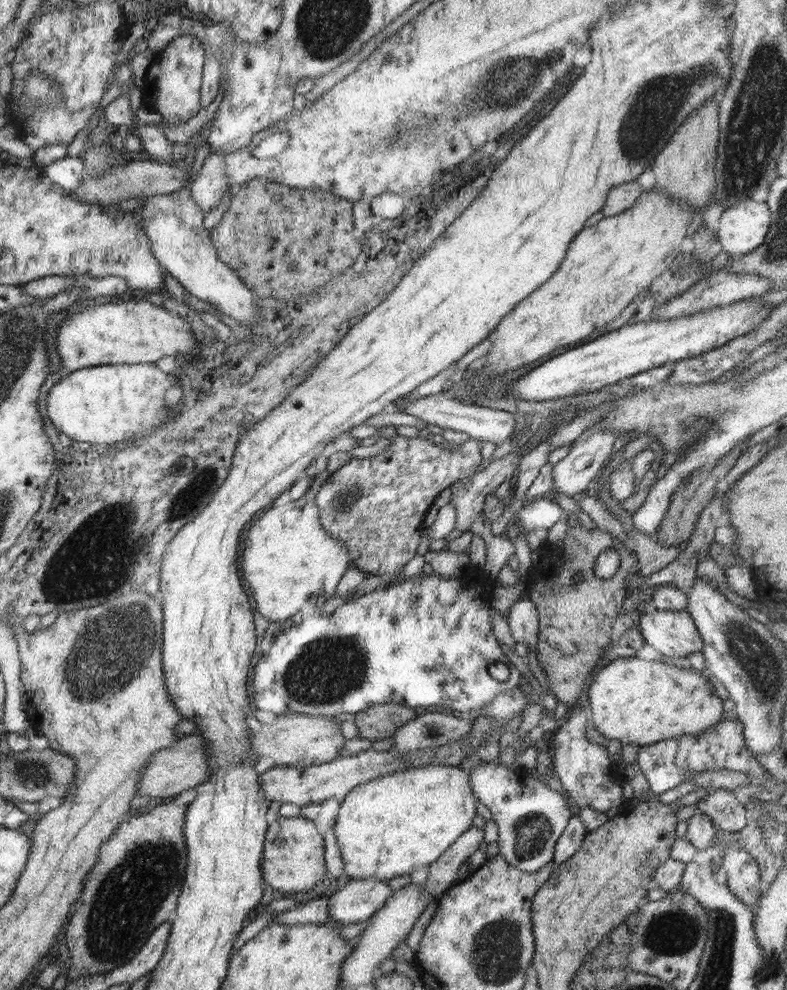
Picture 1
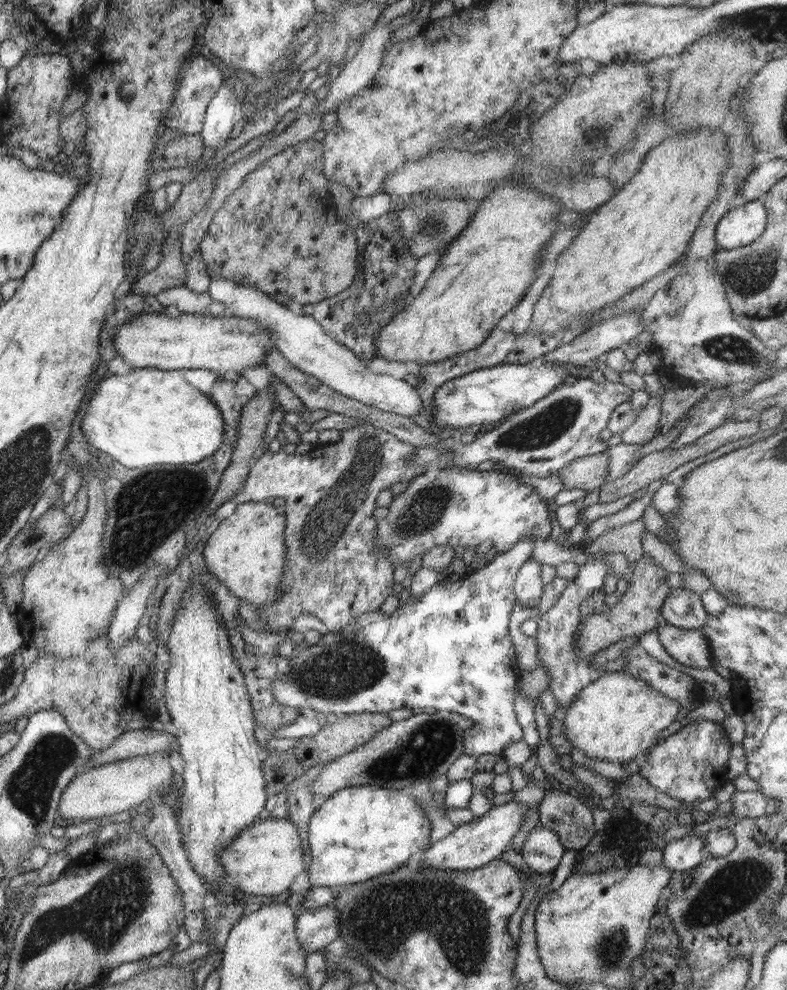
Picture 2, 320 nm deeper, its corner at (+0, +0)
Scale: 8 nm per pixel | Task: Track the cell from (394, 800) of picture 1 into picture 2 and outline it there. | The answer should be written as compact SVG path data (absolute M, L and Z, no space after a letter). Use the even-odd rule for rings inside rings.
M374 785L340 789L320 802L309 820L306 844L312 858L307 875L310 889L345 887L392 872L428 846L431 829L414 795Z

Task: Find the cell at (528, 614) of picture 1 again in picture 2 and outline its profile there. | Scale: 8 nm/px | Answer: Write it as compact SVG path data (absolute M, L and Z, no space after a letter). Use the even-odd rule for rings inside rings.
M529 560L517 572L514 594L517 602L528 610L538 607L538 602L544 591L544 585L540 578L540 568L542 568L541 562Z

